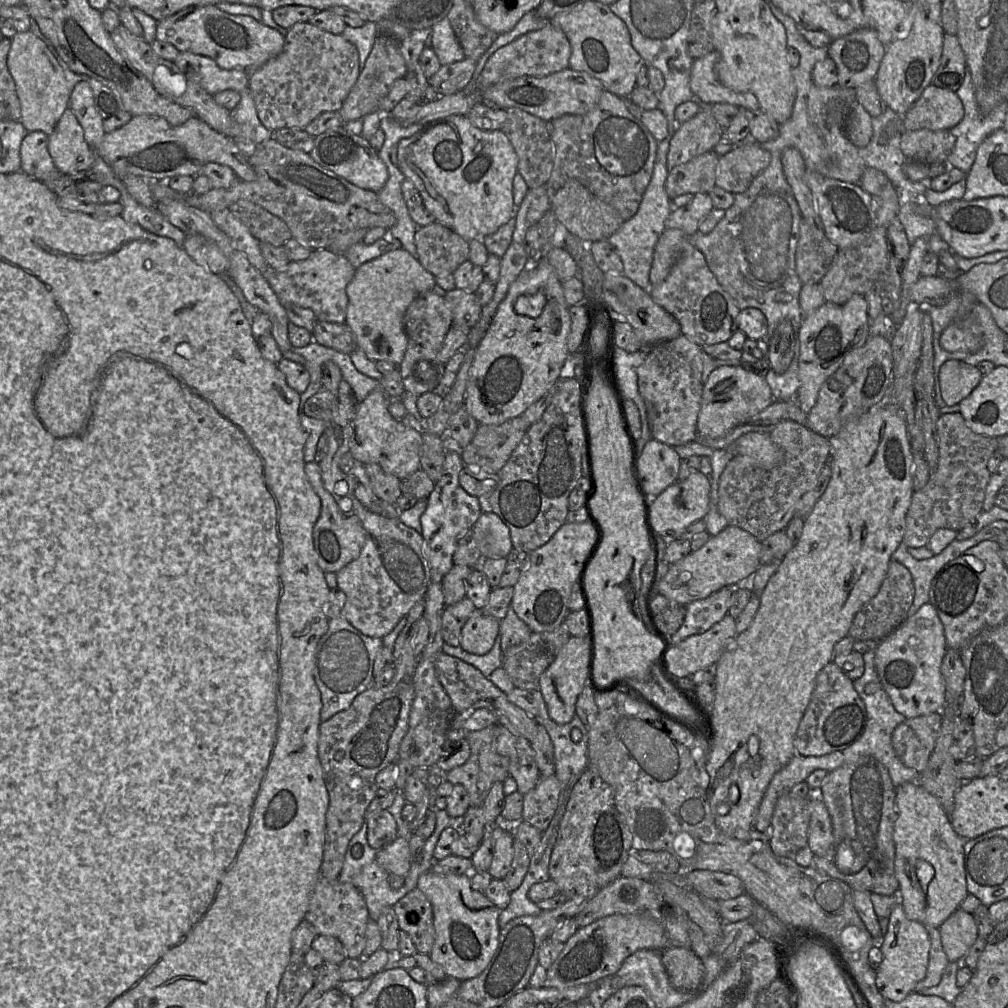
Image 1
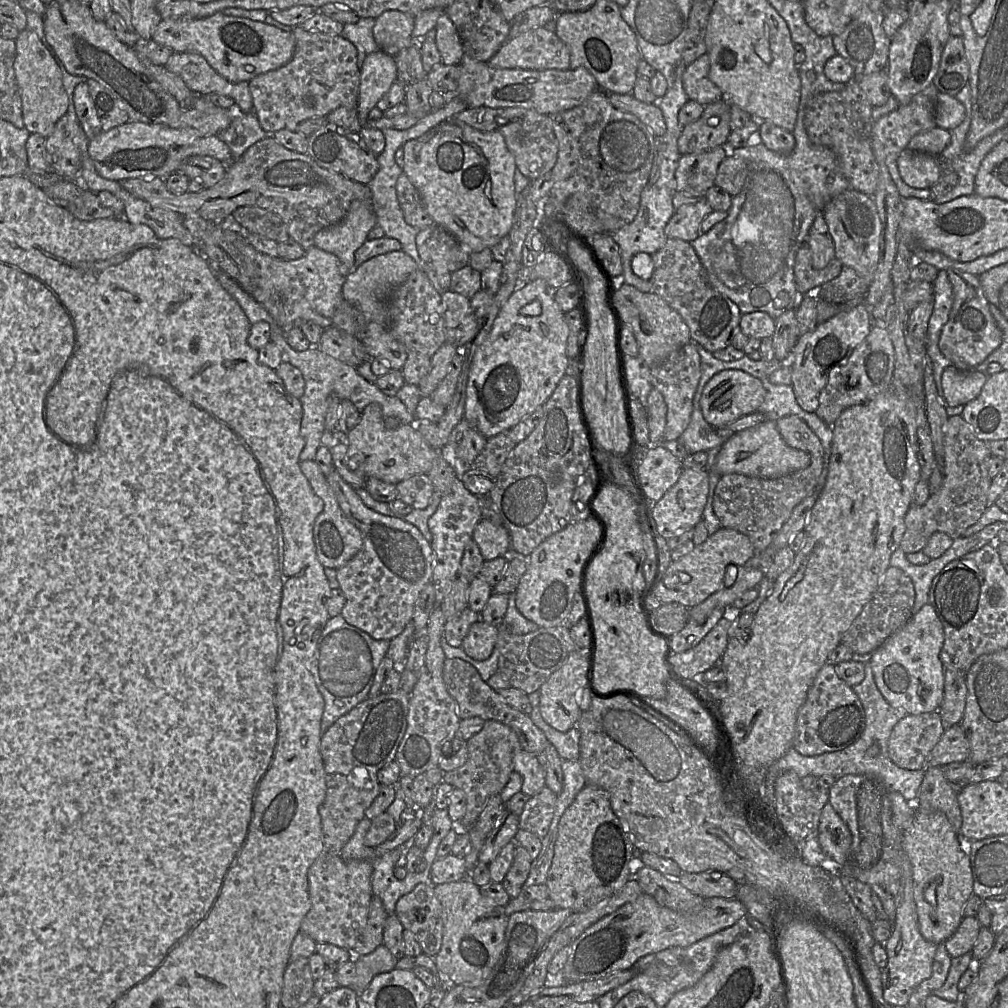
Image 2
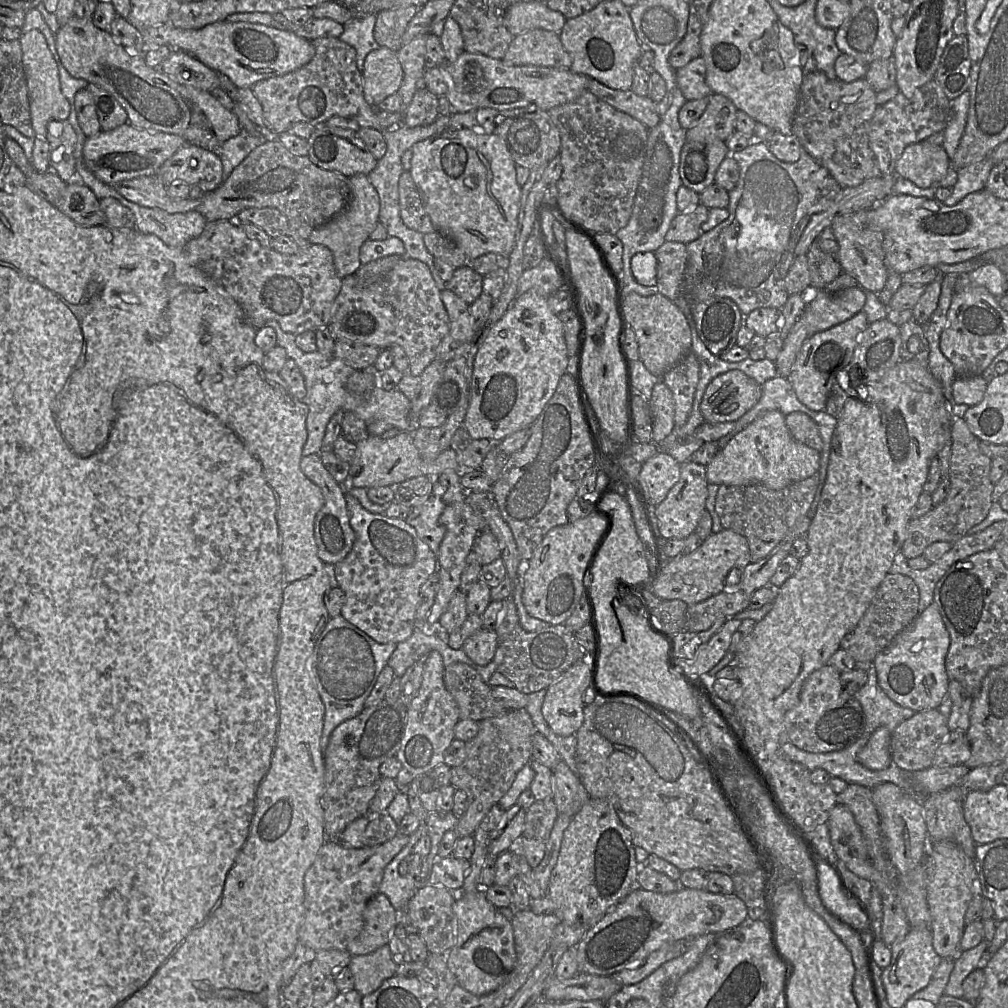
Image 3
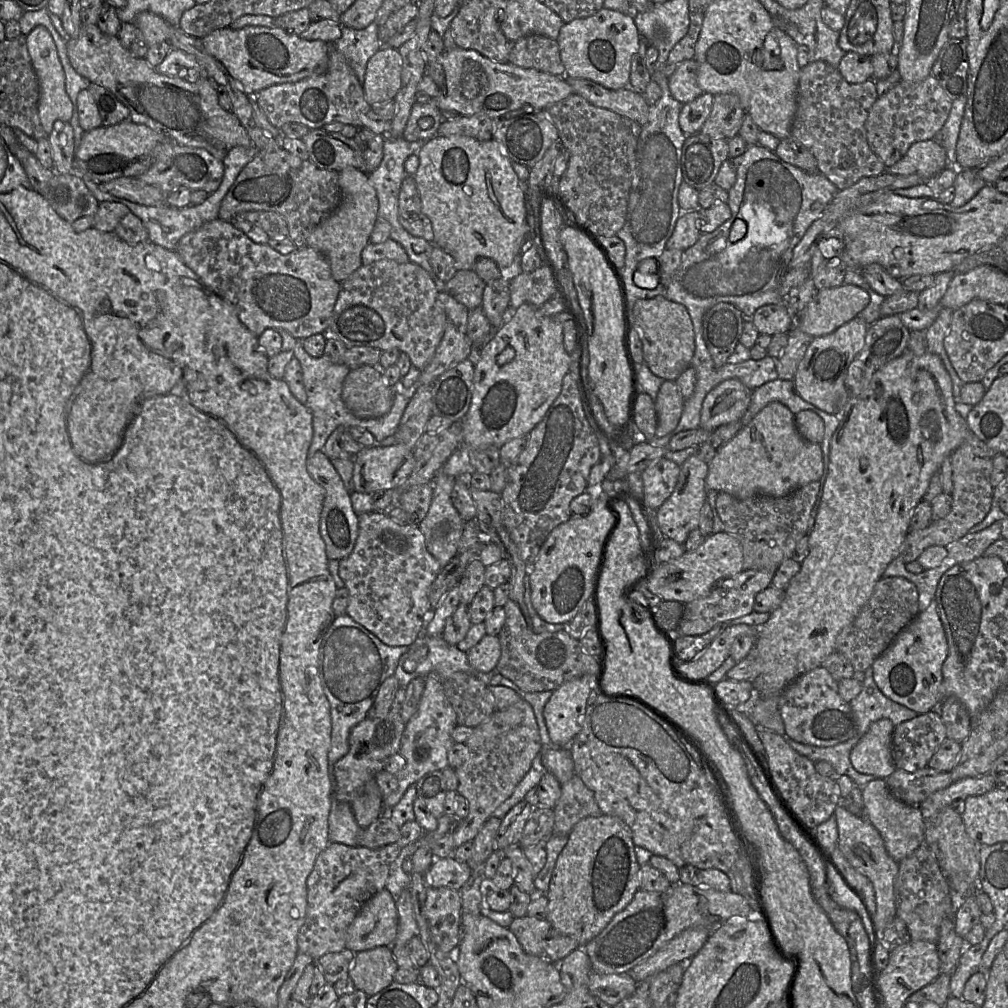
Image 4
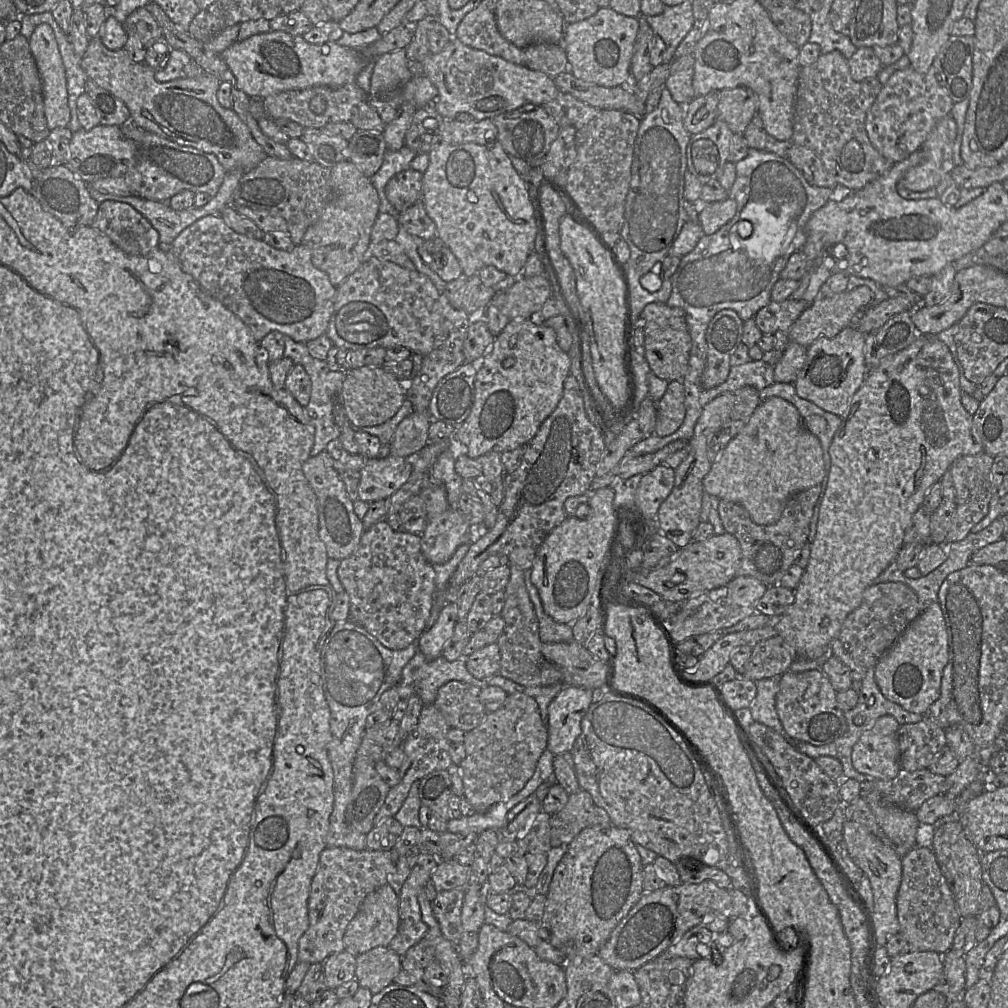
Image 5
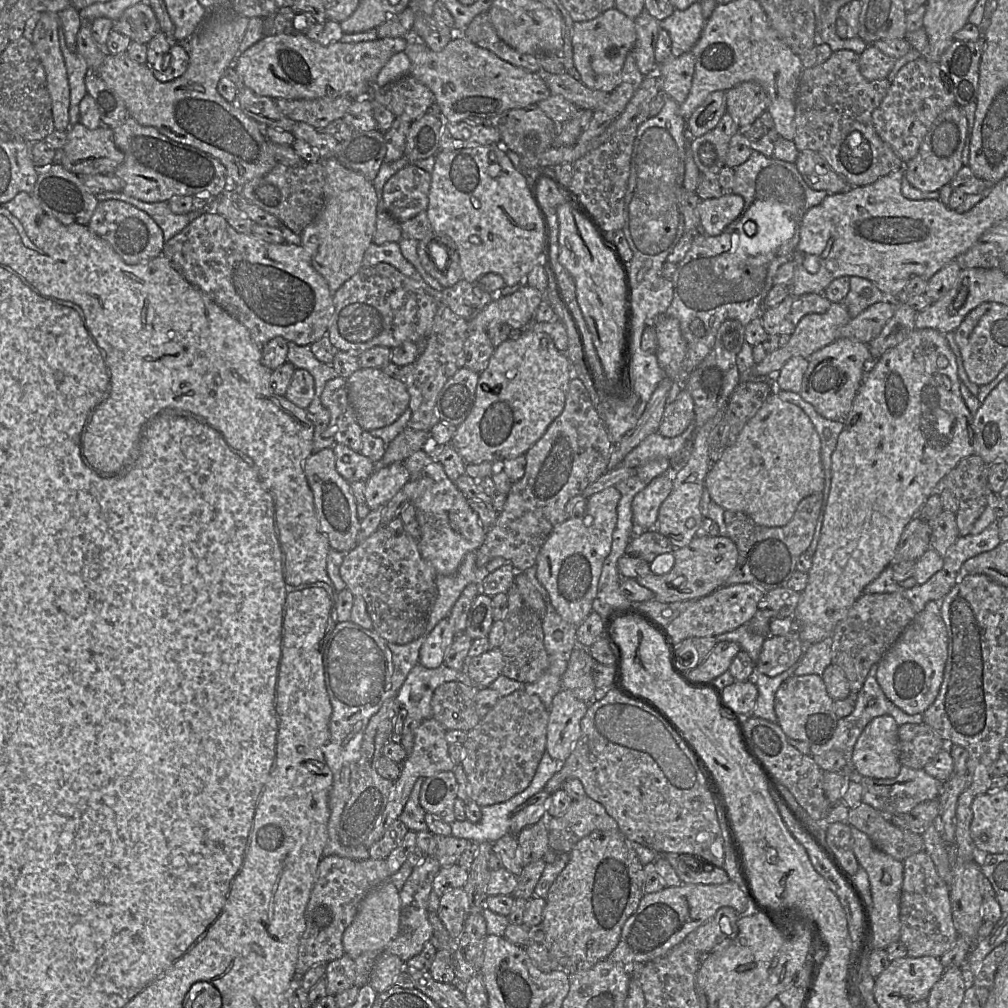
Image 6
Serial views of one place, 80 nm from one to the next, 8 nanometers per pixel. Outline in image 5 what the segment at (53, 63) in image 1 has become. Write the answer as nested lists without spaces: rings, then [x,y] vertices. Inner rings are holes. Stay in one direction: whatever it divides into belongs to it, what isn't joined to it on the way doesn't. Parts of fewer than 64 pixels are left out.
[[[46,23],[40,24],[28,41],[42,82],[44,113],[48,129],[51,131],[57,127],[67,127],[71,115],[68,105],[66,71],[53,29]]]

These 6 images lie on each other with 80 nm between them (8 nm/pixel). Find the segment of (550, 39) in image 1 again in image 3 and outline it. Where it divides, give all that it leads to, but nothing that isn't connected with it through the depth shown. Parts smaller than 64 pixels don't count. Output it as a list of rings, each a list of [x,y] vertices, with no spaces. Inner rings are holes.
[[[535,28],[514,36],[502,61],[509,66],[543,66],[569,69],[571,57],[563,47],[559,34]]]

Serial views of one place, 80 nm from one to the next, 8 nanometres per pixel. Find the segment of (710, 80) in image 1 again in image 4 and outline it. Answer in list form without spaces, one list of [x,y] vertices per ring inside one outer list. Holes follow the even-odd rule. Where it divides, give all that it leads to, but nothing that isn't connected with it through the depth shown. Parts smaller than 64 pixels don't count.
[[[695,59],[683,61],[669,77],[672,96],[682,104],[689,103],[703,94],[698,85],[698,63]]]

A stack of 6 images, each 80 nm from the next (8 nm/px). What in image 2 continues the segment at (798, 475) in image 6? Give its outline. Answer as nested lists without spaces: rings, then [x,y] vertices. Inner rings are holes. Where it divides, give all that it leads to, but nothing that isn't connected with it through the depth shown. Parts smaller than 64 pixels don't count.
[[[765,420],[758,425],[736,432],[720,447],[714,463],[714,470],[725,474],[743,474],[766,479],[779,478],[803,470],[810,465],[810,455],[790,447],[783,440],[775,421]]]

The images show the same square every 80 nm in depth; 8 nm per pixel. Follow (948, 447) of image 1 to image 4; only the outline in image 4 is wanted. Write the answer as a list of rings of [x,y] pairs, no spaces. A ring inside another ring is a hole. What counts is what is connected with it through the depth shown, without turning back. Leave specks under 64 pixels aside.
[[[967,444],[960,445],[950,457],[953,480],[951,510],[944,518],[933,520],[928,527],[908,532],[900,553],[906,564],[917,560],[923,551],[930,546],[946,547],[959,540],[970,533],[969,530],[982,522],[990,512],[994,492],[994,487],[991,485],[992,459],[977,456]]]

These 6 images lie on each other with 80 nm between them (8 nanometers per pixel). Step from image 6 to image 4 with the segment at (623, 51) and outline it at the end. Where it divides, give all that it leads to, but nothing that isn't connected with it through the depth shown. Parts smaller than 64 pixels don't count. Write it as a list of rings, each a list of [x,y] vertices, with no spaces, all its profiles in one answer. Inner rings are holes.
[[[603,7],[592,16],[565,23],[557,41],[565,77],[588,79],[611,90],[629,87],[632,59],[641,43],[641,34],[630,13]]]

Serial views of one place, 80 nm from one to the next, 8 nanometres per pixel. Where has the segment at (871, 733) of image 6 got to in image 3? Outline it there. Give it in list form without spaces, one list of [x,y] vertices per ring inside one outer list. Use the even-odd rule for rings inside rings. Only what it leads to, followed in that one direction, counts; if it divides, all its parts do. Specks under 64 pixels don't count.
[[[878,727],[867,744],[858,752],[857,761],[870,770],[886,769],[891,760],[891,732],[886,727]]]

